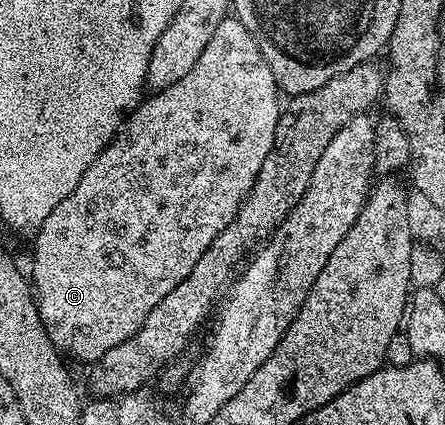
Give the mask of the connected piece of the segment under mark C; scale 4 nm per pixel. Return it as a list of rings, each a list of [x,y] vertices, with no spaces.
[[[225,17],[218,25],[218,29],[214,29],[214,37],[206,41],[206,49],[202,49],[202,57],[194,61],[194,69],[190,69],[186,77],[174,81],[174,85],[149,94],[149,99],[145,98],[125,118],[120,130],[109,141],[102,154],[92,162],[90,169],[86,169],[86,173],[82,173],[82,181],[78,181],[78,189],[74,189],[74,193],[70,193],[66,201],[54,205],[50,217],[46,217],[46,221],[42,221],[42,225],[34,233],[36,244],[32,247],[30,282],[36,296],[36,308],[40,320],[44,322],[44,332],[48,335],[48,339],[56,350],[67,356],[69,360],[72,358],[85,365],[94,364],[107,351],[114,349],[114,345],[122,345],[122,341],[134,337],[146,321],[150,309],[154,309],[154,305],[158,305],[158,301],[162,301],[162,297],[166,297],[166,293],[170,293],[170,289],[174,289],[174,285],[178,285],[178,281],[182,281],[186,273],[194,269],[194,265],[198,265],[198,257],[202,257],[202,253],[210,249],[210,241],[214,241],[214,237],[218,237],[218,233],[222,233],[222,229],[226,229],[226,225],[234,221],[242,201],[251,193],[254,181],[258,177],[258,169],[262,169],[262,161],[266,161],[274,145],[282,103],[275,98],[274,73],[270,73],[270,65],[266,65],[266,57],[262,57],[255,41],[249,40],[248,35],[245,34],[246,30],[246,25],[242,25],[240,19]]]

